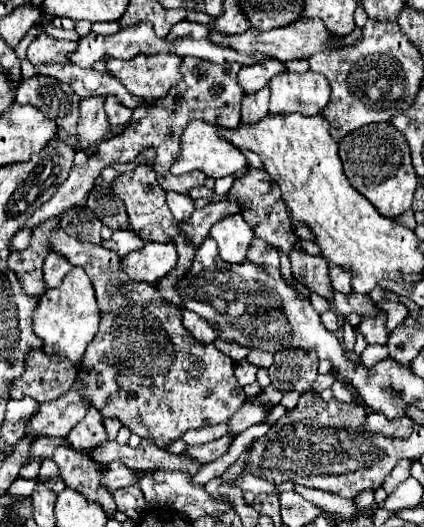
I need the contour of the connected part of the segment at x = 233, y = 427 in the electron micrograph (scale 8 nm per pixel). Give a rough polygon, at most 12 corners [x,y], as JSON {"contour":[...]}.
{"contour":[[249,396],[227,422],[227,434],[263,424],[273,404],[251,404]]}

